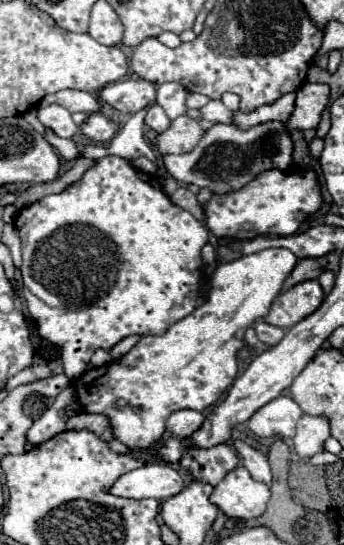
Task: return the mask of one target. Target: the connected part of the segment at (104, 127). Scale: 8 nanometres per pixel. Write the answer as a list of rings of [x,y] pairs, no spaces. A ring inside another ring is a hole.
[[[96,111],[96,113],[92,113],[92,115],[88,117],[88,121],[80,127],[80,131],[82,131],[90,141],[94,141],[94,143],[106,143],[106,141],[110,141],[110,139],[116,135],[118,127],[120,127],[120,125],[118,125],[114,119],[110,119],[110,117],[106,117],[104,113]]]

